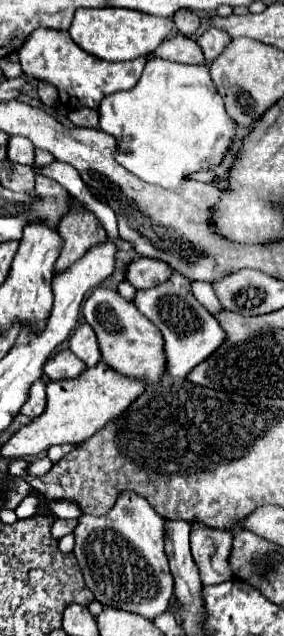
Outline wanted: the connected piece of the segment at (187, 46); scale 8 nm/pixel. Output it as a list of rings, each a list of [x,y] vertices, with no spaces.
[[[172,37],[166,39],[154,53],[148,57],[164,57],[178,63],[206,63],[204,53],[200,53],[200,45],[190,37]]]

